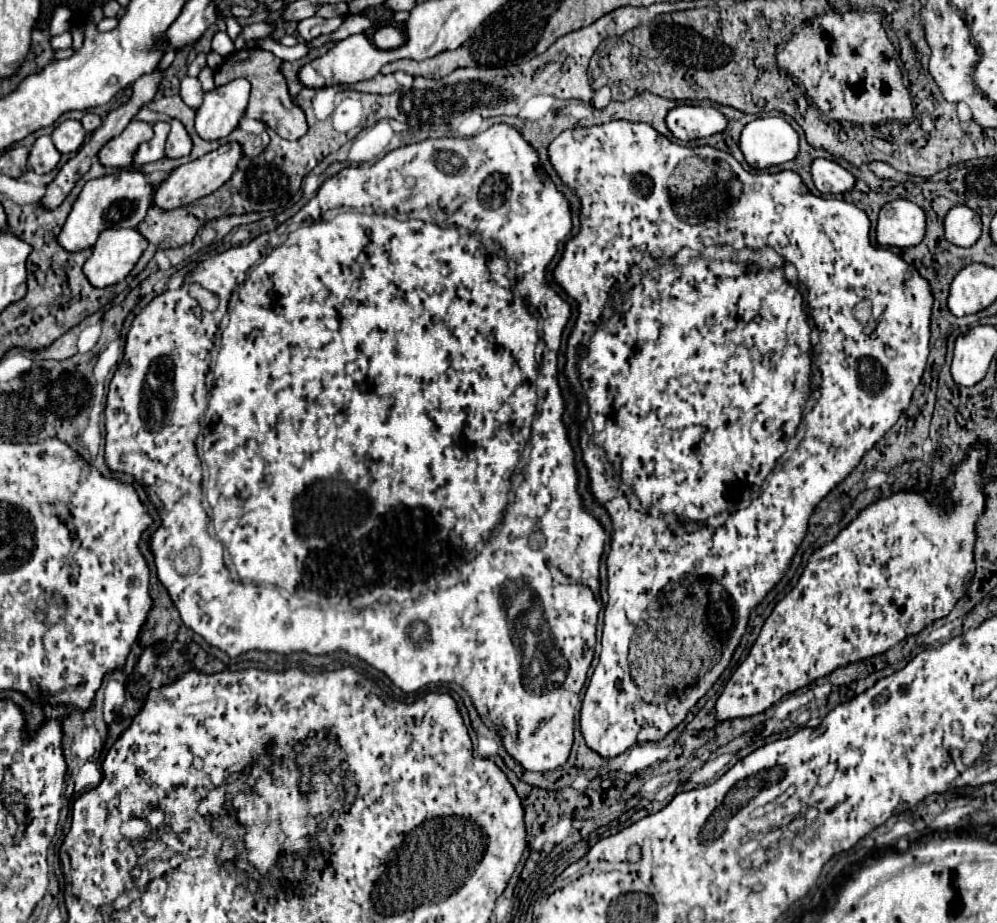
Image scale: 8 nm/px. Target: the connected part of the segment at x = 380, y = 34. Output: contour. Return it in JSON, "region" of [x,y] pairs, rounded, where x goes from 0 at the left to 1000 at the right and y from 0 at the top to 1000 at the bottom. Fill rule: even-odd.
{"region":[[[380,28],[374,37],[374,48],[382,54],[392,54],[392,52],[400,52],[406,46],[406,35],[398,28]]]}

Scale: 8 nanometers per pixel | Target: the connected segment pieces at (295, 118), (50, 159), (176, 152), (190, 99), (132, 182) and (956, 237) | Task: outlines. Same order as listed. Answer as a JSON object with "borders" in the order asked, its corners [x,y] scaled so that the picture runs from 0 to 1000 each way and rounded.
{"borders":[[[[246,52],[242,56],[234,56],[226,63],[226,67],[216,76],[216,93],[226,92],[236,85],[246,85],[252,89],[252,106],[246,126],[254,130],[262,130],[270,139],[274,139],[278,145],[282,145],[288,152],[300,152],[308,143],[308,132],[304,119],[294,111],[294,106],[288,100],[286,85],[282,80],[282,65],[268,54],[262,52]]],[[[41,147],[41,150],[37,150],[37,154],[31,160],[29,182],[37,189],[47,189],[59,178],[59,171],[61,171],[61,167],[55,160],[51,147]]],[[[172,130],[172,143],[168,147],[165,169],[182,171],[182,169],[190,169],[190,165],[192,165],[192,150],[186,143],[186,137],[180,130]]],[[[186,82],[186,85],[182,87],[182,106],[184,106],[184,111],[186,111],[190,117],[198,119],[198,117],[202,115],[202,111],[204,111],[202,89],[200,89],[198,85]]],[[[121,184],[119,189],[107,189],[95,195],[89,195],[81,210],[77,212],[57,262],[67,273],[79,273],[91,269],[99,254],[107,247],[137,247],[137,243],[145,236],[151,223],[151,202],[145,195],[145,189]]],[[[958,223],[948,234],[948,258],[964,269],[974,269],[984,256],[984,236],[970,223]]]]}

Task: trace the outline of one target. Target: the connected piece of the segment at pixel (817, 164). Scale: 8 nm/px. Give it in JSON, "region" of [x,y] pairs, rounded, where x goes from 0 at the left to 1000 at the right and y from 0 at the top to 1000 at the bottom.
{"region":[[[819,171],[815,176],[813,189],[819,206],[825,210],[846,210],[854,208],[858,202],[858,191],[852,184],[827,171]]]}

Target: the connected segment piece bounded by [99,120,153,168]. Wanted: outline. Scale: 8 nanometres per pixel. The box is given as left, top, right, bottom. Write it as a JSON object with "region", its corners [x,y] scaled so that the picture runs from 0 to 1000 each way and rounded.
{"region":[[[131,130],[129,137],[115,150],[111,150],[99,165],[99,176],[107,182],[127,182],[133,178],[133,169],[139,156],[153,150],[153,139],[145,132]]]}

